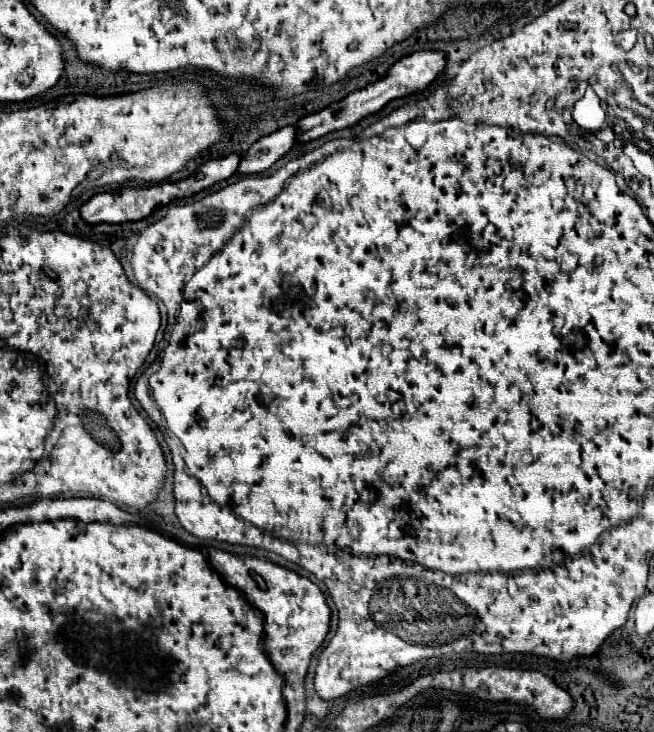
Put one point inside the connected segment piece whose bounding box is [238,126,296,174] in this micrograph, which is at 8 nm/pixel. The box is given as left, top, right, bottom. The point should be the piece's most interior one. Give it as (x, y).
(261, 155)

